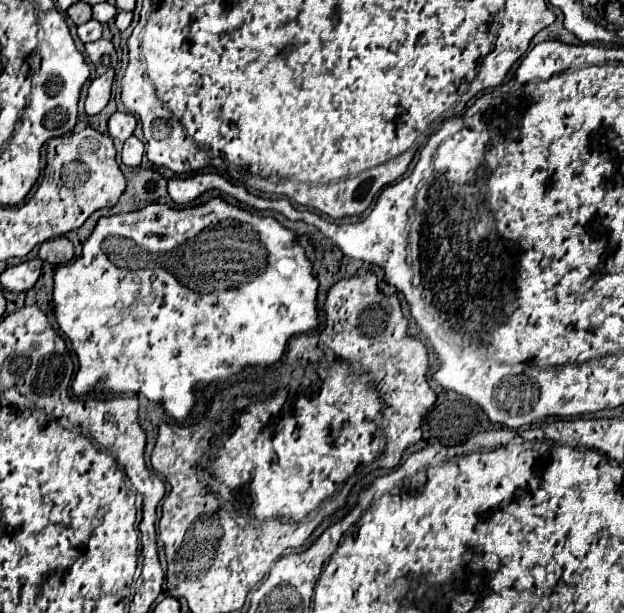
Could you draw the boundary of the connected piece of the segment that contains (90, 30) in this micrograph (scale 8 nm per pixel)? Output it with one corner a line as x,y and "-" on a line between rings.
91,19
91,21
77,27
77,35
83,43
89,43
89,41
97,41
101,37
101,29
103,27
95,19

